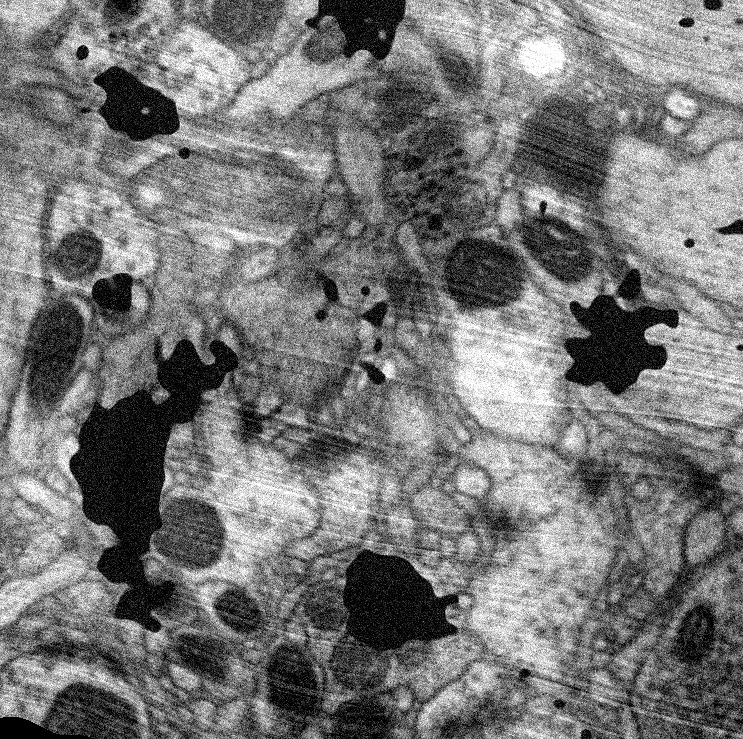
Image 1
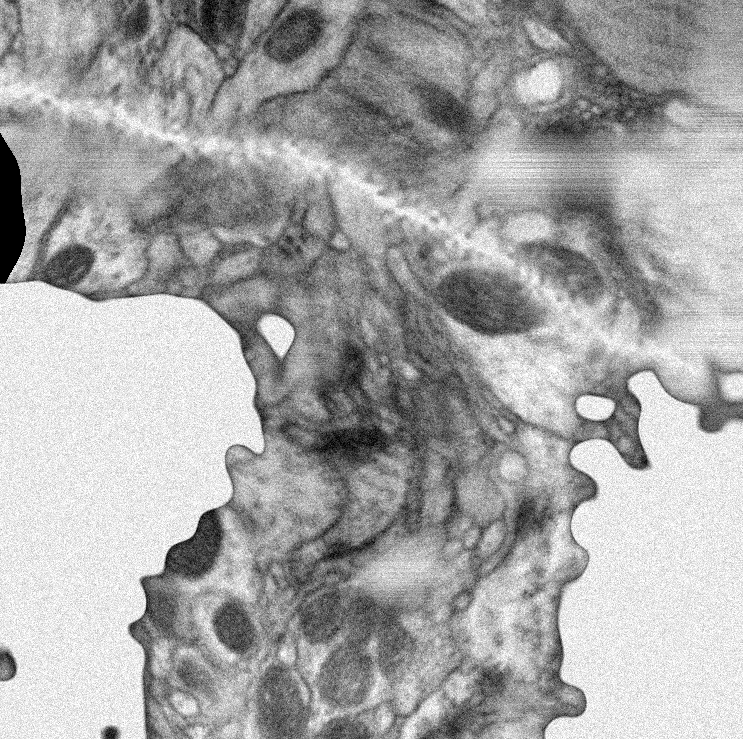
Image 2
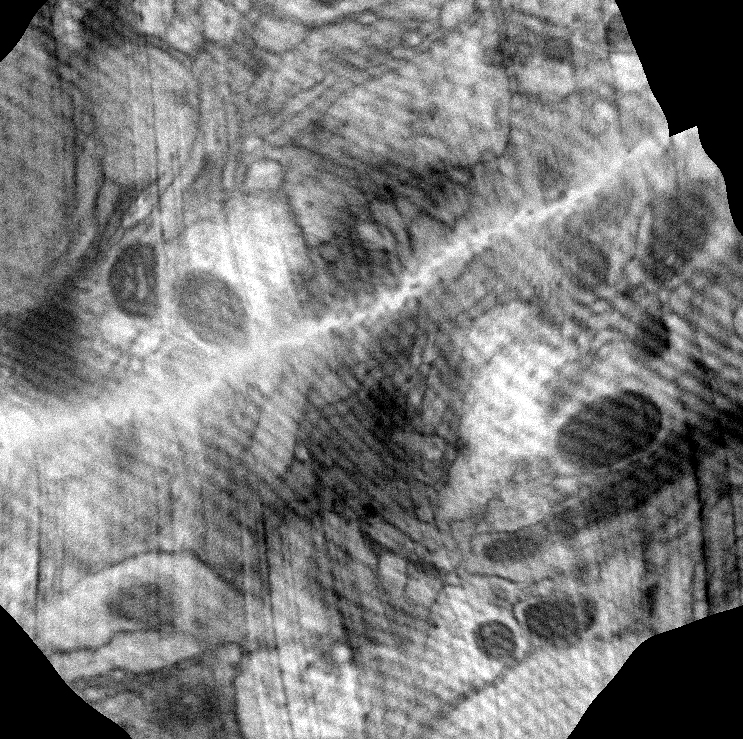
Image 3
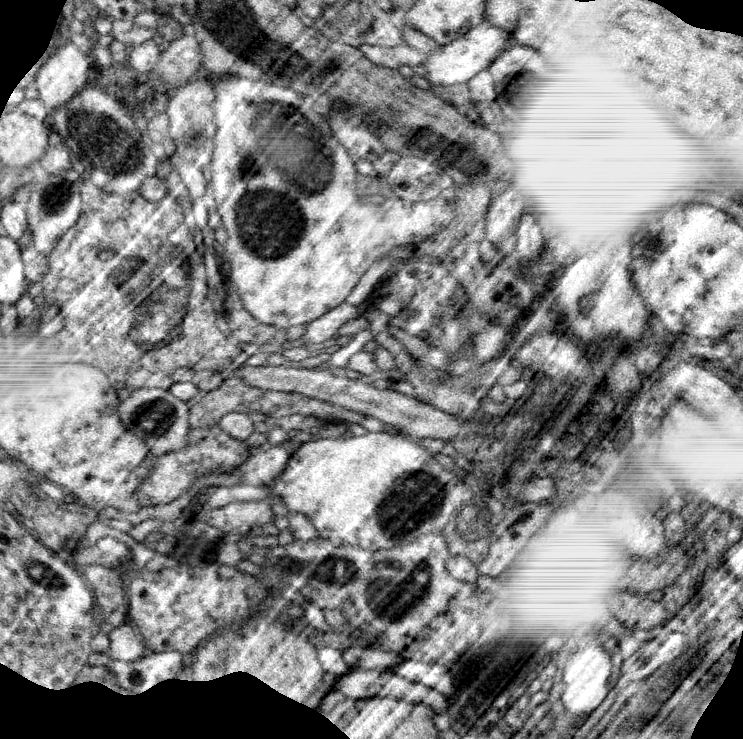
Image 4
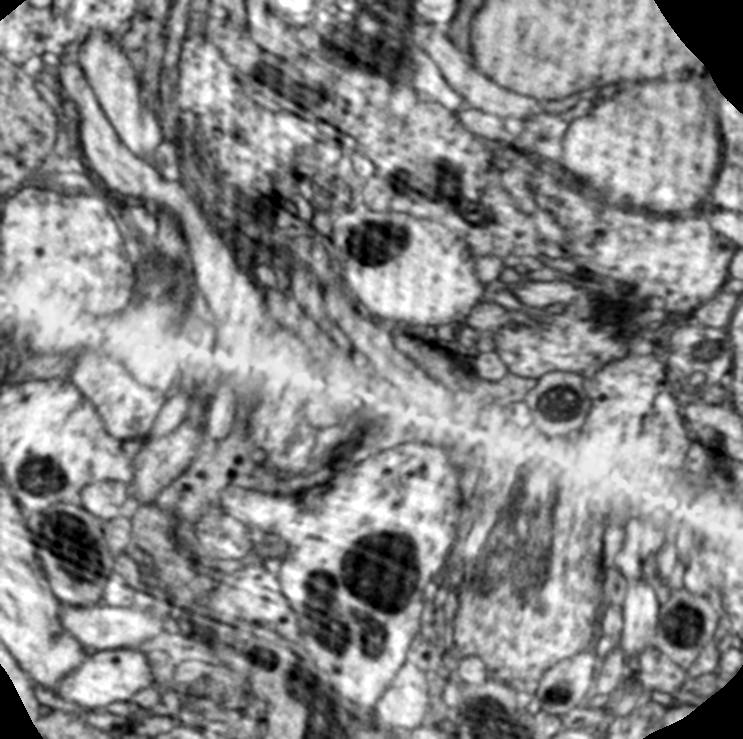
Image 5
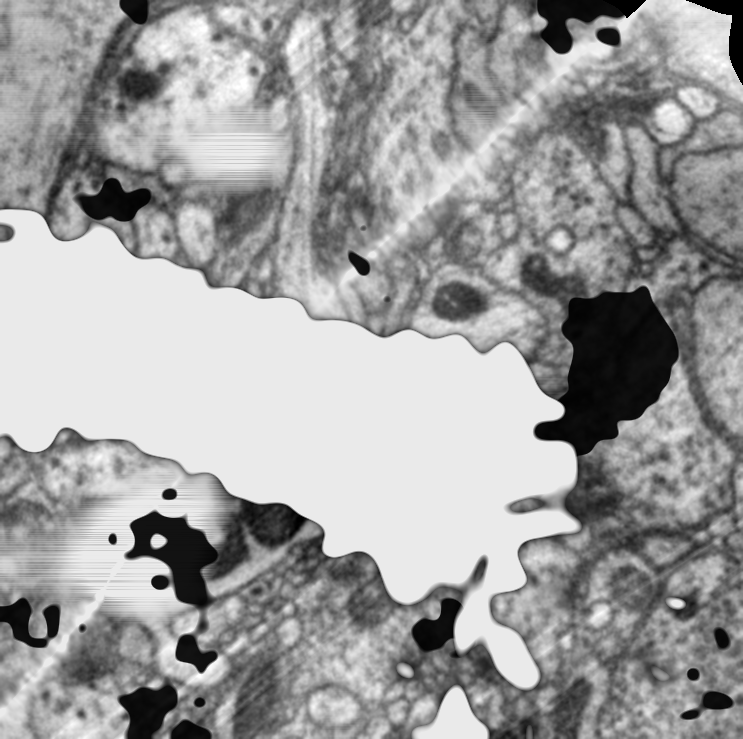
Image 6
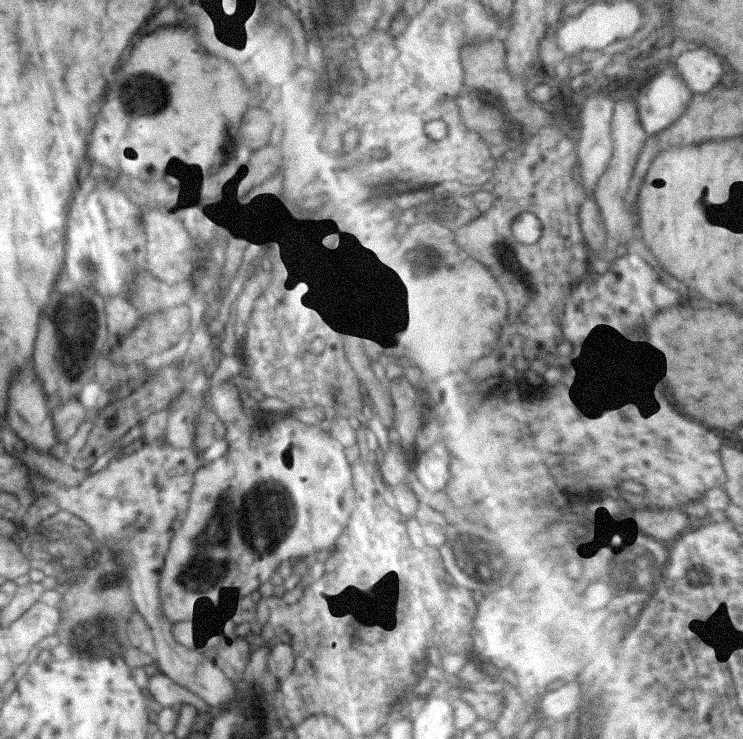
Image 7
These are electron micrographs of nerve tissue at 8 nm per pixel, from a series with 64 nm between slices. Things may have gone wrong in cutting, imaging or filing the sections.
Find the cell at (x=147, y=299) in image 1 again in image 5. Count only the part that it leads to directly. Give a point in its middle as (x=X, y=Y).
(x=106, y=499)

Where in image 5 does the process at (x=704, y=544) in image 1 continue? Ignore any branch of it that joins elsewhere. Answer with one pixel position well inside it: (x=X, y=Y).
(x=712, y=313)

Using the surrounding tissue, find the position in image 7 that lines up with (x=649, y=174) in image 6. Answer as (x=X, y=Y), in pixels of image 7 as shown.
(x=624, y=173)

